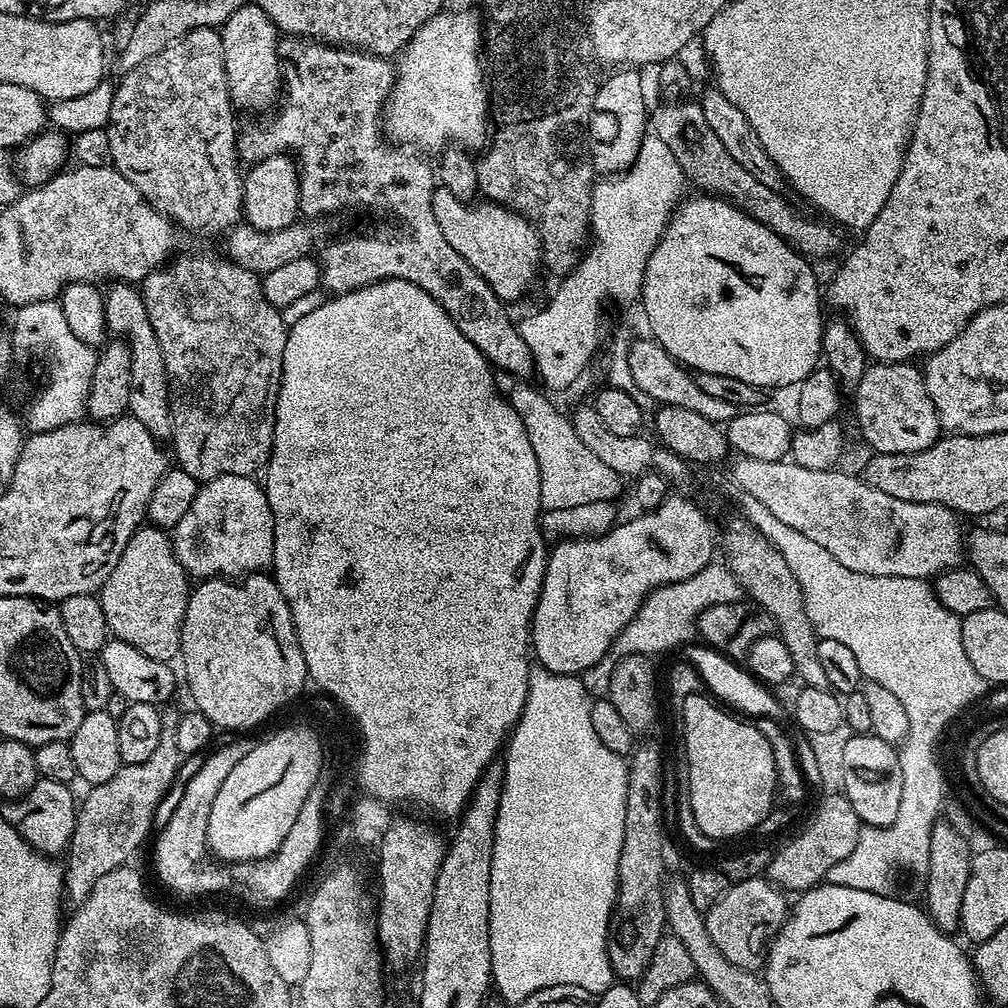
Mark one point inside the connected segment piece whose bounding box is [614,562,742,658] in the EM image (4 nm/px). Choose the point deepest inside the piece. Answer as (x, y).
(669, 614)

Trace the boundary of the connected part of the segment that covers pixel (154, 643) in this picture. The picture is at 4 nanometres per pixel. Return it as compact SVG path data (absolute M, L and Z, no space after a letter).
M141 526L132 535L130 542L126 542L126 550L122 550L118 566L110 570L110 578L106 578L106 582L98 589L98 599L102 614L106 614L108 631L115 639L130 642L130 646L134 646L134 650L142 650L146 658L172 662L180 654L182 622L186 614L189 591L190 577L172 553L169 533L155 526Z

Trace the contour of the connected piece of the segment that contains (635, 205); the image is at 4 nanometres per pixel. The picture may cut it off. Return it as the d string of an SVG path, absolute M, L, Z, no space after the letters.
M648 134L638 150L638 158L625 172L601 179L593 187L590 247L585 251L579 266L557 283L560 285L549 298L544 312L536 312L518 324L522 342L530 346L530 354L536 363L535 375L540 376L539 383L545 389L570 387L591 362L592 355L600 344L600 319L604 316L600 304L607 300L613 300L616 304L628 304L635 296L637 299L643 293L644 275L650 262L650 254L654 254L658 242L664 237L668 221L685 195L684 184L686 185L684 171L682 166L676 164L674 154L670 154L670 146L666 146L666 142L659 140L655 134Z

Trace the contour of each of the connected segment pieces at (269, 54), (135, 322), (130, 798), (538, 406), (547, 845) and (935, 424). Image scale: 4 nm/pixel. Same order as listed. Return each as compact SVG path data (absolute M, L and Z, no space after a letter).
M245 2L238 10L234 10L234 14L230 14L228 21L222 25L220 37L226 66L226 82L233 105L237 109L245 108L248 112L256 112L252 114L265 113L262 111L268 107L271 109L282 92L280 59L276 53L276 25L254 2Z
M112 282L107 288L103 293L107 331L123 340L130 350L128 412L138 422L142 422L142 426L146 426L157 442L167 441L172 434L172 407L168 401L166 362L162 358L162 346L158 346L158 336L150 326L150 314L146 314L141 289L128 282Z
M168 706L163 709L162 715L164 717L162 738L158 738L158 747L155 748L154 754L150 754L150 758L146 758L146 762L121 766L114 774L114 778L110 778L110 782L91 785L87 789L88 793L85 794L84 800L82 796L79 801L74 834L66 849L68 864L63 865L64 895L69 901L72 899L73 905L81 904L88 897L90 890L94 890L98 878L102 878L102 874L110 874L110 870L125 867L131 861L128 859L139 850L140 843L147 838L148 831L150 831L149 836L153 831L152 819L155 818L156 811L159 810L160 803L164 800L164 795L171 790L172 783L175 782L176 775L180 772L180 763L182 763L178 741L174 739L174 730L178 726L181 713L175 712L172 706Z
M520 382L516 389L507 393L506 399L514 406L514 414L522 418L526 426L526 438L530 438L530 450L538 458L540 475L540 506L544 512L566 510L570 506L583 506L586 502L615 501L620 492L622 478L610 466L606 466L574 434L574 426L543 396L539 387L531 388L528 382Z
M539 666L529 667L524 709L519 722L506 740L504 760L502 756L504 785L494 830L494 854L490 862L490 958L495 991L497 988L501 998L512 1006L519 1006L526 998L530 998L530 994L546 990L550 986L582 986L582 990L599 994L611 988L614 983L612 967L608 961L608 924L616 906L618 854L622 854L622 834L626 830L628 765L625 757L614 754L614 750L602 746L601 740L598 739L598 734L590 722L592 701L593 697L589 696L583 679L554 674Z
M873 363L862 374L862 382L858 382L854 399L856 424L873 453L921 452L941 439L940 419L934 410L934 402L930 402L930 394L926 394L923 371L915 363Z

